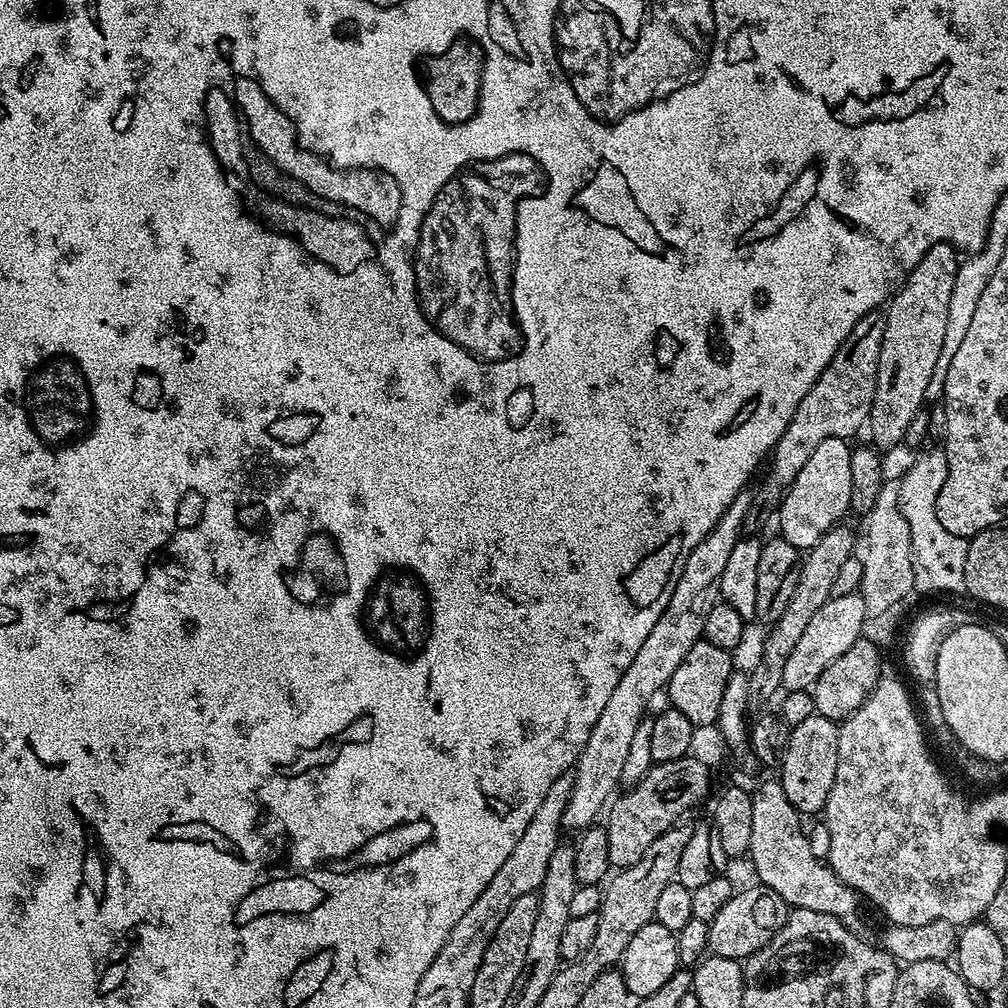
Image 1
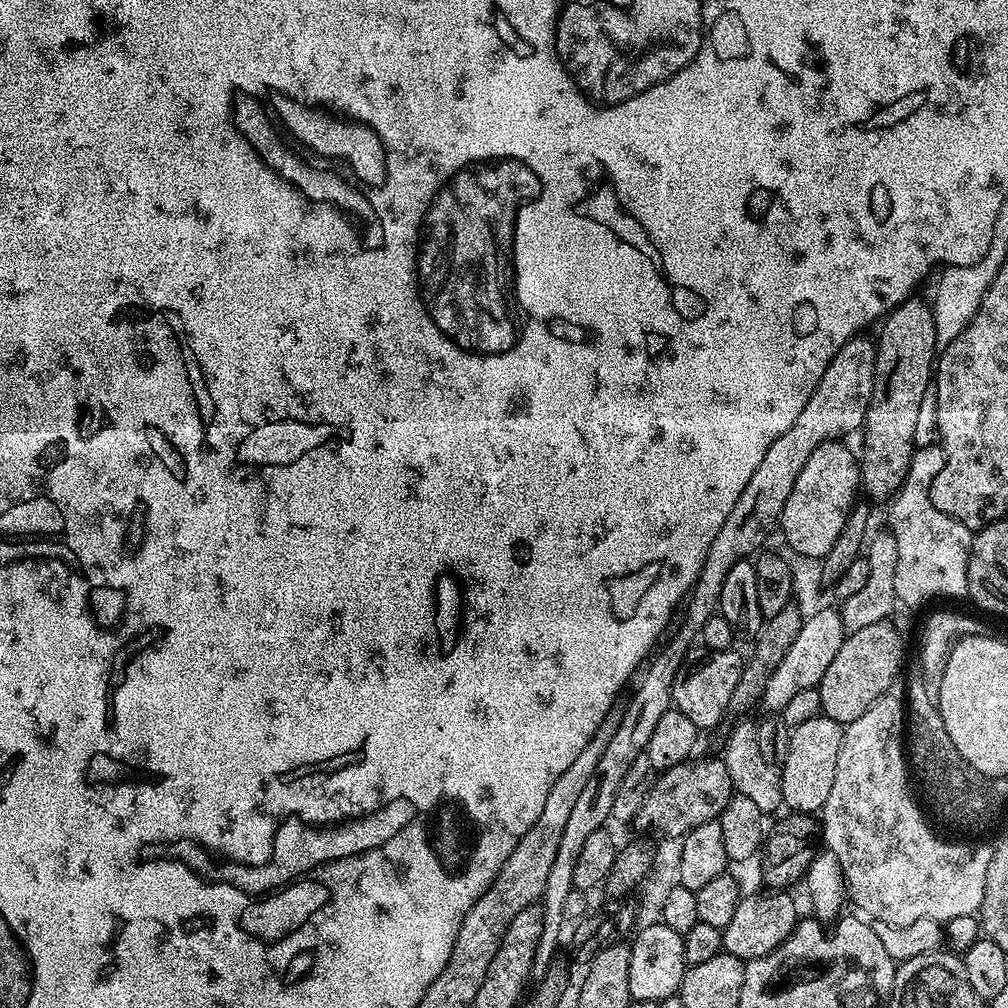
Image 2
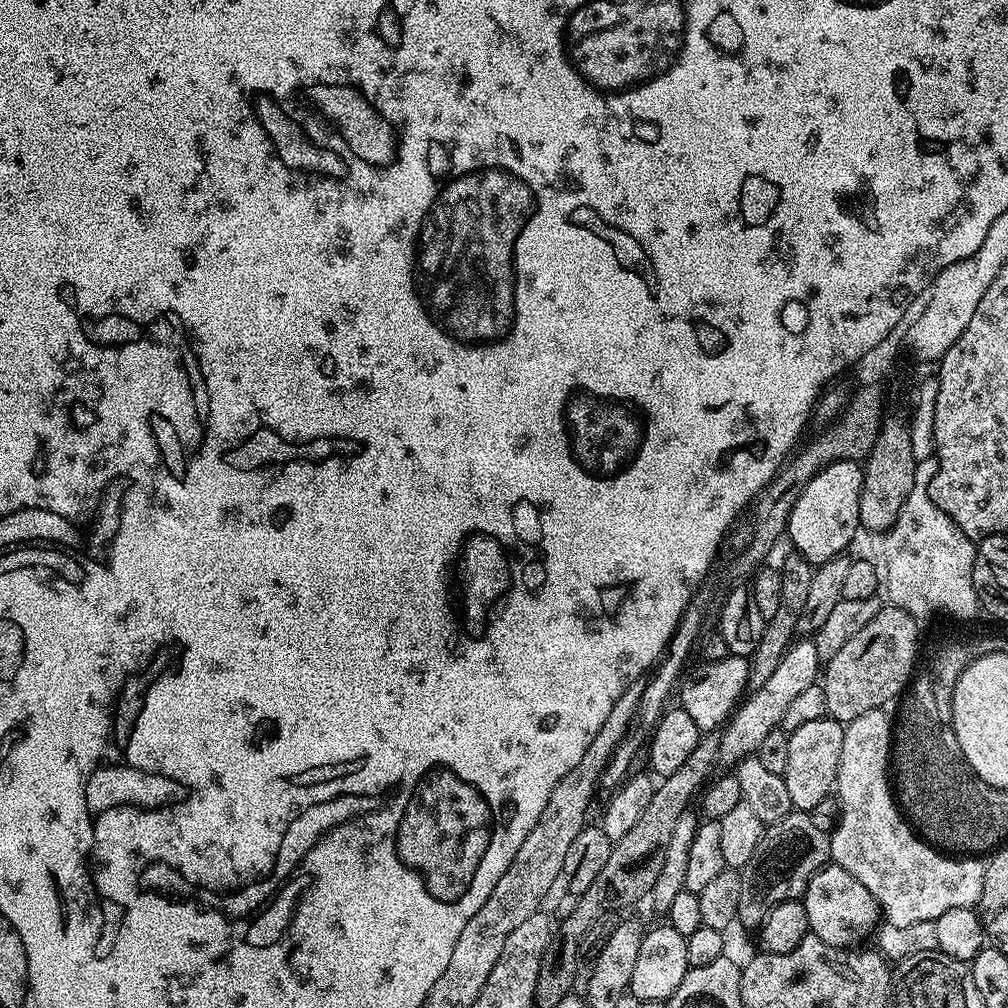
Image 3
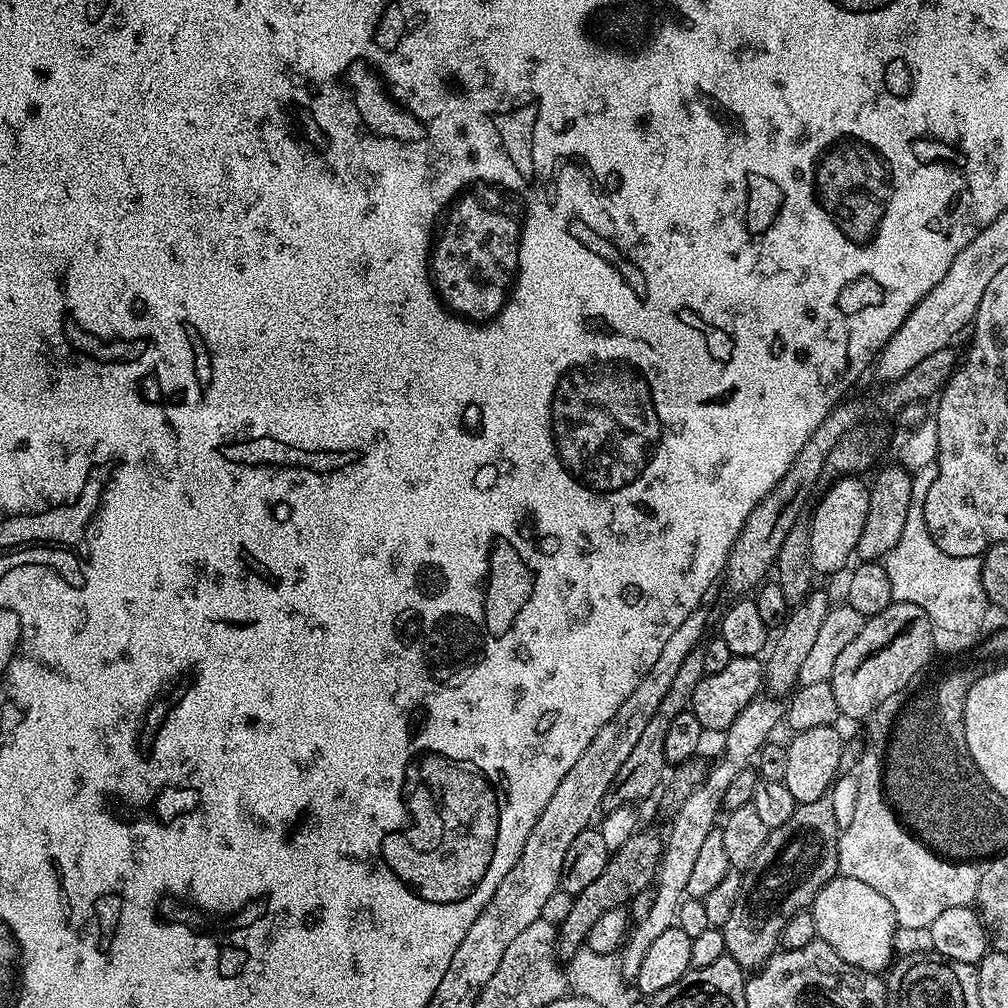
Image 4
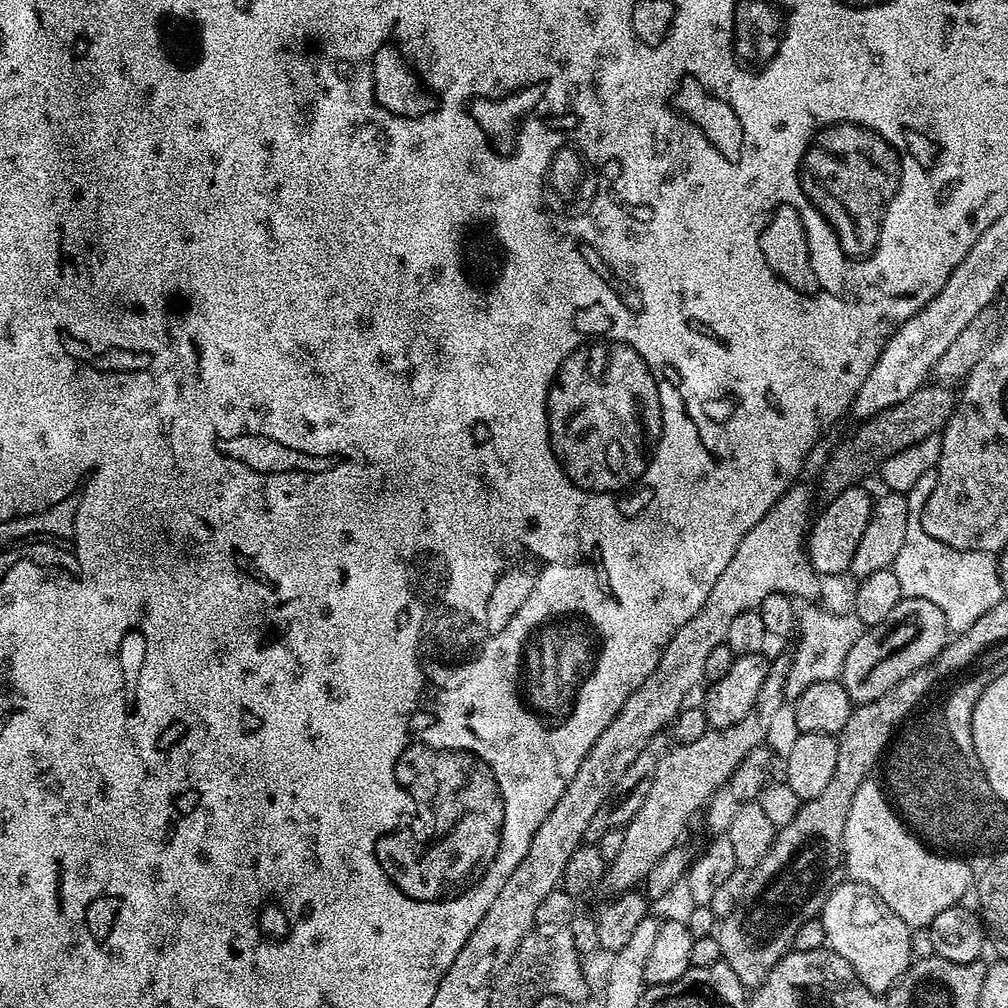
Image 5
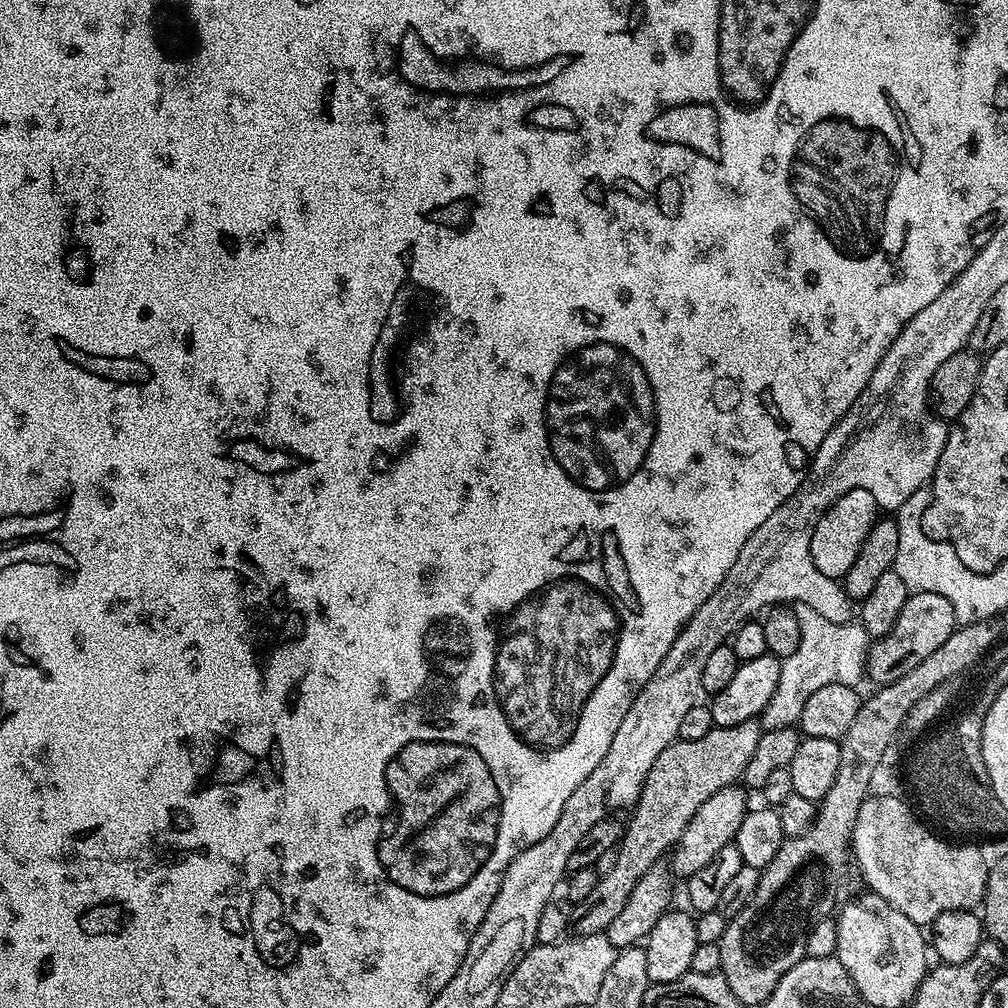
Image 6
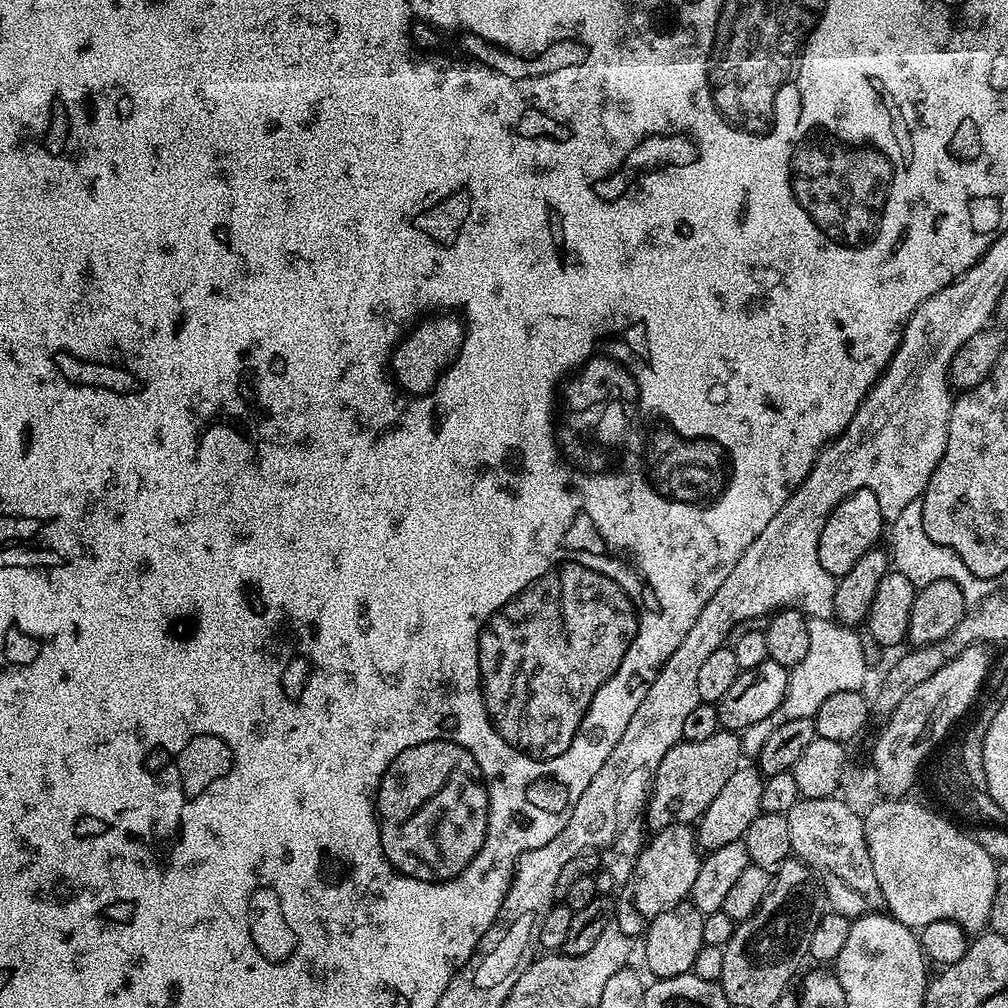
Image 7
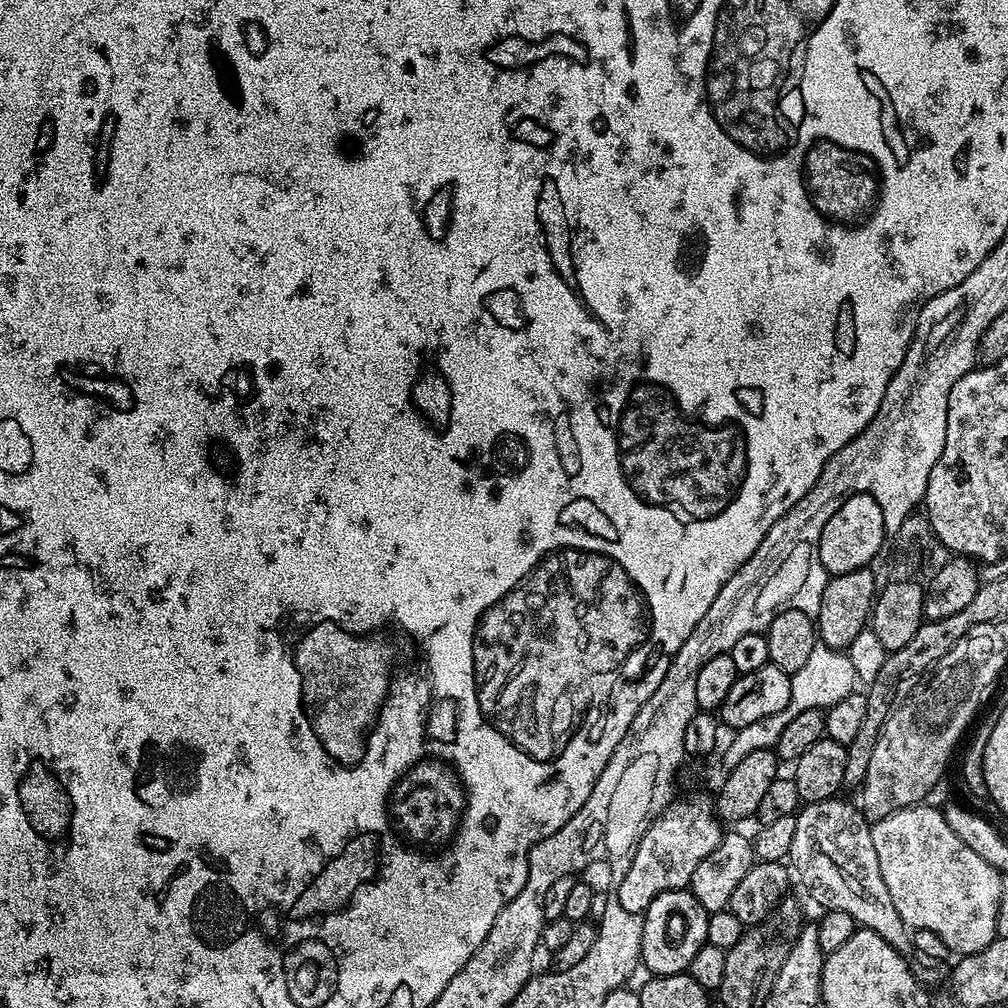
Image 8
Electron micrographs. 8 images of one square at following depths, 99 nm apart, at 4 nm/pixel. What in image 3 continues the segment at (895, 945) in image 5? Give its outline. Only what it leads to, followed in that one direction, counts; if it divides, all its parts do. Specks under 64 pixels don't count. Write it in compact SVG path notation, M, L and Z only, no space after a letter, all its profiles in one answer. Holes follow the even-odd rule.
M835 862L825 864L812 875L802 899L809 933L826 942L826 946L846 948L855 945L855 940L864 940L867 936L869 939L882 920L880 906L870 890Z

